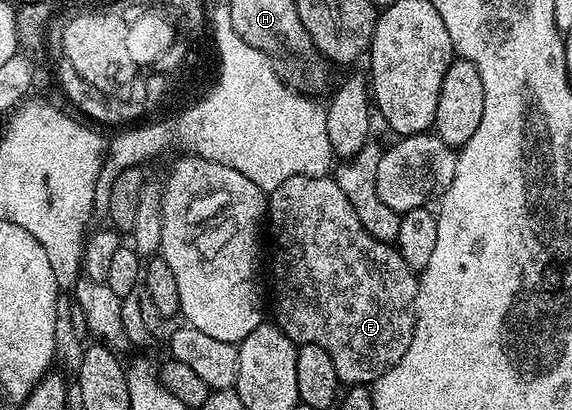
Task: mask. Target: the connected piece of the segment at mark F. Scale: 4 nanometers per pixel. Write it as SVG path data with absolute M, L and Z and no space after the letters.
M328 176L286 178L286 182L282 182L282 186L278 186L270 193L267 202L266 228L269 233L272 231L272 288L276 291L276 297L273 300L271 297L270 308L271 311L272 308L276 311L276 317L274 317L276 327L281 328L297 346L302 344L322 346L322 350L326 350L326 354L330 354L330 358L334 362L334 370L338 370L341 385L366 384L371 386L375 384L382 373L390 370L390 366L394 366L400 361L402 354L406 354L406 346L410 346L410 342L414 338L416 299L420 285L417 269L410 267L406 258L402 258L399 248L391 243L376 240L369 234L366 226L362 226L362 222L358 220L356 207L350 202L350 198L346 198L346 194L342 194L335 179Z

